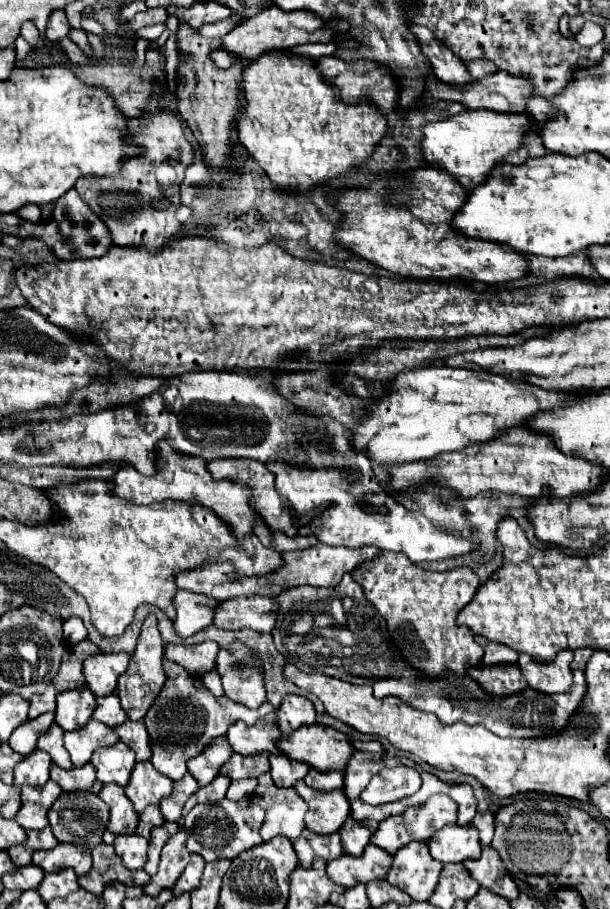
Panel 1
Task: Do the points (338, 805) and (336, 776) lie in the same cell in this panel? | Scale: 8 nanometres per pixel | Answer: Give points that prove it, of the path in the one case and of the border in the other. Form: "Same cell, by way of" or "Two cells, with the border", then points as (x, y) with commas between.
Two cells, with the border (304, 780), (305, 783), (309, 787), (311, 787), (311, 789), (326, 794), (329, 794), (331, 791), (342, 790)

